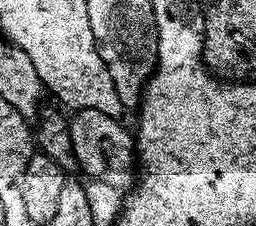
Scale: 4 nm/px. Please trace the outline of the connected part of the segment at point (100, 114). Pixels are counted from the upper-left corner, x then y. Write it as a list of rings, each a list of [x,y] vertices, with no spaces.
[[[103,107],[77,108],[68,120],[68,133],[74,150],[76,167],[84,176],[102,179],[121,190],[128,190],[134,184],[134,165],[138,160],[138,153],[134,143],[134,136],[112,117],[111,111]]]

